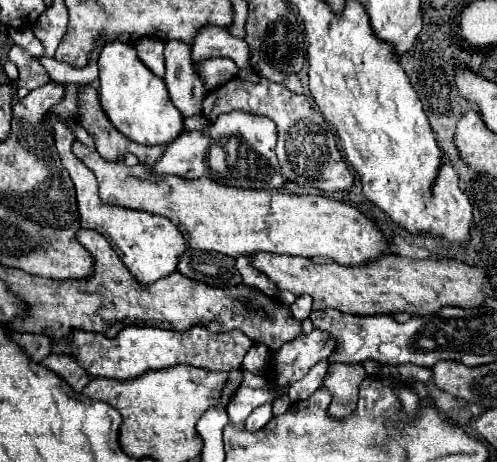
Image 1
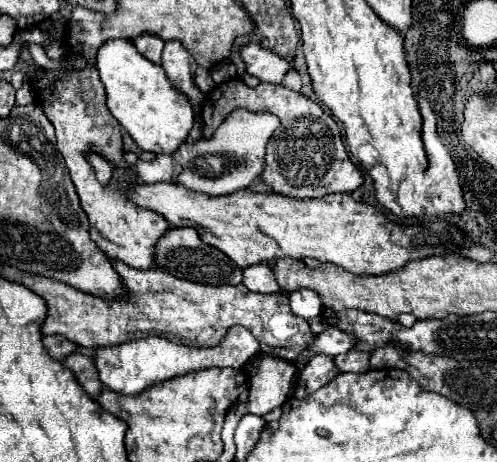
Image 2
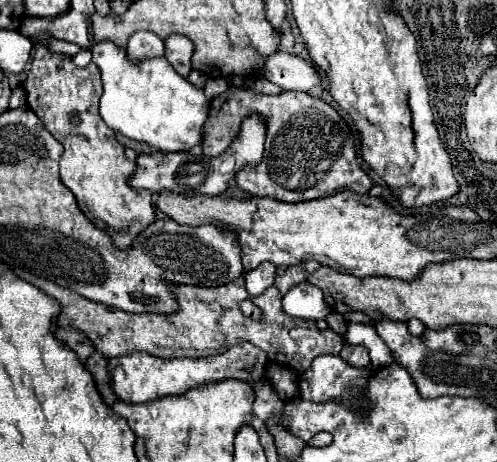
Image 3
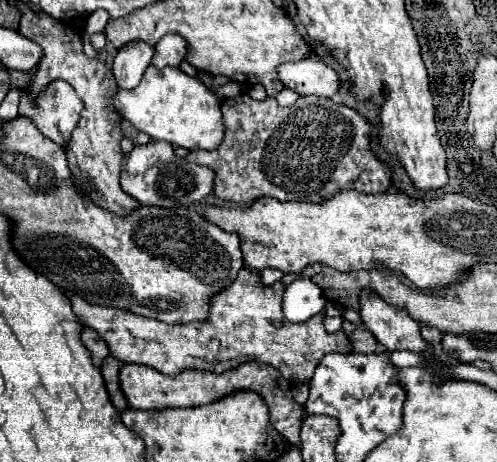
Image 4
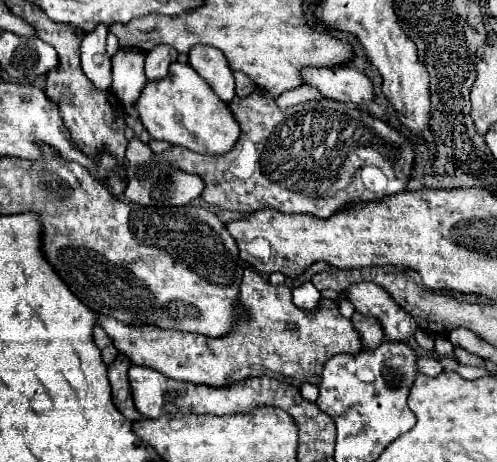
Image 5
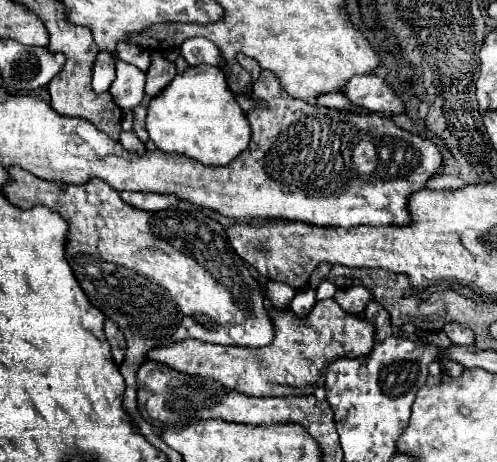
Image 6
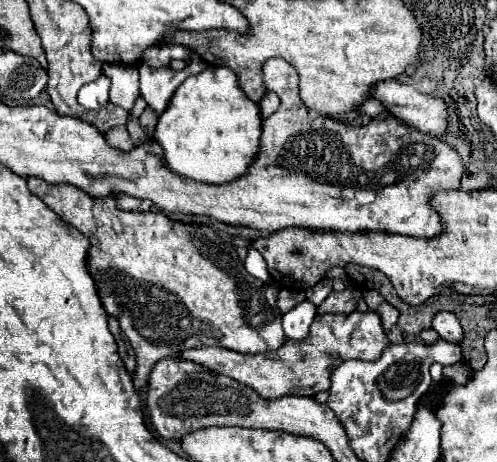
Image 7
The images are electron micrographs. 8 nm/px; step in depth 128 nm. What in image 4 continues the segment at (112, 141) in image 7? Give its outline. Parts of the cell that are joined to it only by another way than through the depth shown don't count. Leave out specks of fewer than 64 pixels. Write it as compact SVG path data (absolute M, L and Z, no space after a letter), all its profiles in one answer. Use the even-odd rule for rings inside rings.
M148 142L144 146L134 146L132 152L124 156L120 184L122 190L140 204L154 204L162 208L192 206L212 192L212 170L184 162L174 154L168 142Z

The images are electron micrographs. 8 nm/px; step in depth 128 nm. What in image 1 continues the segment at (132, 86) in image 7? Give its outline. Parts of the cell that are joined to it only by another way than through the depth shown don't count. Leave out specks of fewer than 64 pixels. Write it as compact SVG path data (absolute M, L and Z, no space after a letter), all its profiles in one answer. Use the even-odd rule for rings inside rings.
M144 36L138 40L136 44L136 52L138 58L156 74L156 76L164 76L164 56L162 56L162 42L158 38L150 38Z

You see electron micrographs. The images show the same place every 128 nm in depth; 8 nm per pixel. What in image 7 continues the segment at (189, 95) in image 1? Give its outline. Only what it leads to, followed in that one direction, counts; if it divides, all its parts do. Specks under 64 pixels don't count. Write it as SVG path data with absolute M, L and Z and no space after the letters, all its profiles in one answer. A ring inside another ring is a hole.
M199 56L193 57L193 62L186 66L182 72L174 72L172 68L152 68L148 64L140 64L140 94L148 102L148 106L156 112L162 114L176 88L188 78L200 73L208 66L207 62Z

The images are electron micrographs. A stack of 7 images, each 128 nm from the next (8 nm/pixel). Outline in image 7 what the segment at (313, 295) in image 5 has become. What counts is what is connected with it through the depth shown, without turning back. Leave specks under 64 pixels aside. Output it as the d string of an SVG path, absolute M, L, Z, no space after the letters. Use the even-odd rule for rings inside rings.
M300 302L298 306L294 306L290 312L284 314L282 318L282 326L286 332L288 340L298 340L302 342L308 336L308 328L312 324L312 320L316 318L316 306L310 302Z

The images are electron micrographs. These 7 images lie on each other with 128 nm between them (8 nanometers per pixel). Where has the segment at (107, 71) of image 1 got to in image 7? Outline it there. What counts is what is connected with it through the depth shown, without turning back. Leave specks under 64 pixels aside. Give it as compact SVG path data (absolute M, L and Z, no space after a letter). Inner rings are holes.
M210 66L180 84L170 106L158 118L154 138L166 154L168 166L196 182L226 184L248 172L260 152L262 114L240 88L238 76L226 66Z

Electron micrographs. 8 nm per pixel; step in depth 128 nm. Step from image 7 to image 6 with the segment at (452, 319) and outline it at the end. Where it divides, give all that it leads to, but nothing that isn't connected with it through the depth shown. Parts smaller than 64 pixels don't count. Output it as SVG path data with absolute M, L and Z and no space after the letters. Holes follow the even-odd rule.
M448 322L448 324L444 326L444 332L448 334L448 338L450 338L454 344L474 344L474 332L468 330L468 328L462 326L462 324Z

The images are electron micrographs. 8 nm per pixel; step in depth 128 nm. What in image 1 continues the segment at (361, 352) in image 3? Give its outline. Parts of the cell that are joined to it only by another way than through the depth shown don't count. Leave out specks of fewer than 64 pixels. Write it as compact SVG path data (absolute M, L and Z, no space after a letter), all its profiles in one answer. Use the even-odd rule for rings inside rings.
M332 364L328 368L328 376L324 378L324 386L332 392L332 404L328 408L330 416L344 418L354 412L358 400L358 386L364 380L366 372L362 364Z

